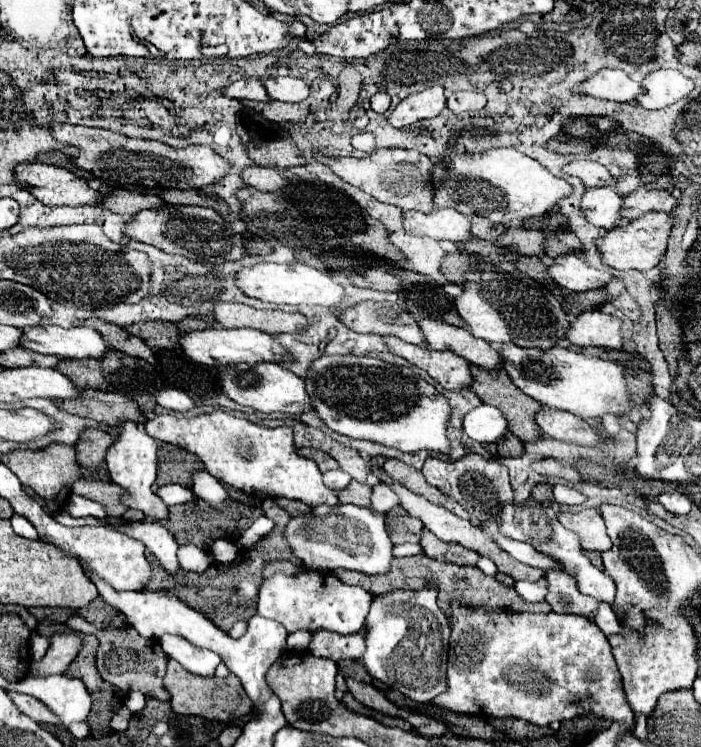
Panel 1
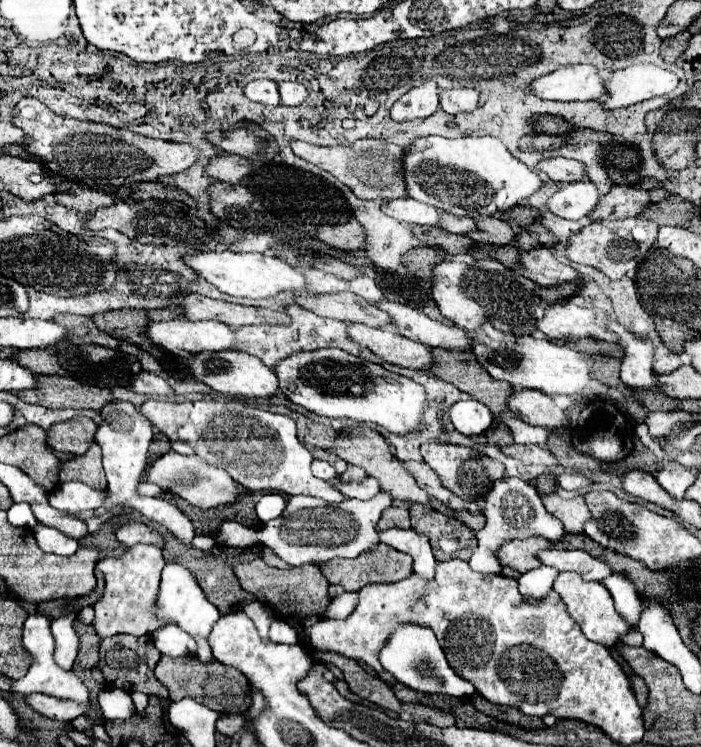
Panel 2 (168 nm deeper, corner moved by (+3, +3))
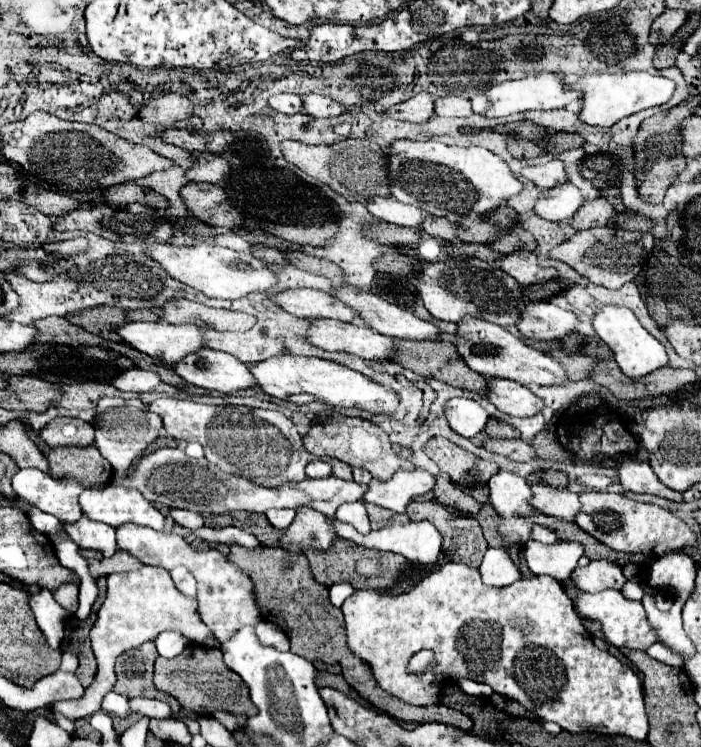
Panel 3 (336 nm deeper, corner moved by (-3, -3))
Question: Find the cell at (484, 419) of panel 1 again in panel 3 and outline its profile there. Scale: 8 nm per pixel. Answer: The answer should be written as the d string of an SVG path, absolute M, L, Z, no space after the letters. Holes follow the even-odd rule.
M450 399L444 407L444 415L448 419L448 425L462 437L476 437L486 421L488 421L488 413L484 411L484 407L474 401L474 399Z

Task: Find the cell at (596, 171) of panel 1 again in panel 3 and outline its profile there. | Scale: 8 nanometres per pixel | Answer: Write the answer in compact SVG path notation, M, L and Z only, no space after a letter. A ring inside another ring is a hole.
M552 159L546 165L536 165L536 167L522 169L520 173L528 181L532 181L538 189L550 189L550 187L554 187L558 183L566 183L564 165L562 165L560 159Z

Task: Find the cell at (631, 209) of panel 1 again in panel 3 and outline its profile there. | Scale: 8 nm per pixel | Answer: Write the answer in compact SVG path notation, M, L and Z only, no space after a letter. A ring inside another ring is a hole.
M598 197L594 201L588 201L584 203L576 217L572 217L570 225L576 229L576 231L582 231L582 229L592 229L592 227L604 227L604 225L610 225L612 219L614 219L616 211L612 209L612 205L604 199L604 197Z

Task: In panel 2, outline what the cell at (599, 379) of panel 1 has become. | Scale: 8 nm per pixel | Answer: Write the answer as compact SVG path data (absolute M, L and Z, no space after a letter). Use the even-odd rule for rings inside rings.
M484 323L478 331L468 333L472 337L472 353L486 367L486 371L500 381L508 381L516 389L536 389L546 395L580 395L592 377L592 361L566 345L552 343L548 339L534 339L530 335L514 337Z

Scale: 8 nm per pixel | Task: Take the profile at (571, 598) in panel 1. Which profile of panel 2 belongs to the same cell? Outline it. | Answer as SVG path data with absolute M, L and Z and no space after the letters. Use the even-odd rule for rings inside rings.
M558 573L558 579L554 581L554 591L560 595L560 599L564 601L564 605L568 607L570 617L576 619L576 623L580 625L580 629L584 631L584 635L590 641L602 643L606 647L614 647L614 643L618 643L618 637L626 631L630 631L632 627L616 613L614 609L614 601L612 595L608 593L608 589L602 583L588 583L584 581L580 575L574 573Z

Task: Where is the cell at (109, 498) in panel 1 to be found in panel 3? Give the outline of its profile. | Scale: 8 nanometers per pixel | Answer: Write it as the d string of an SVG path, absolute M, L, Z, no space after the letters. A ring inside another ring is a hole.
M94 445L86 447L52 447L46 453L50 473L54 477L76 477L88 487L106 487L112 481L112 465Z

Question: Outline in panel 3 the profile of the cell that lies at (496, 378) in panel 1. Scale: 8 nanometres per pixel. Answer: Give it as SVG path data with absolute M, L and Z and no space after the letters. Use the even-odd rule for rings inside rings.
M394 339L394 341L396 341L396 349L400 349L400 353L396 353L396 357L392 357L392 363L400 363L402 367L406 367L418 375L434 377L434 379L448 383L452 387L458 387L458 389L466 389L466 391L480 393L480 395L486 391L486 379L482 375L478 375L476 371L468 369L468 365L456 353L456 349L450 341L444 341L444 339L424 339L424 341Z

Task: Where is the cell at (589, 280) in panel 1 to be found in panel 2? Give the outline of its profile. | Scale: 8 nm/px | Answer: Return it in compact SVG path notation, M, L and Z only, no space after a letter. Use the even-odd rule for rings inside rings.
M546 247L522 253L520 263L526 269L526 275L542 287L570 283L570 281L576 281L580 277L580 273L574 267L560 263L554 257L554 253Z

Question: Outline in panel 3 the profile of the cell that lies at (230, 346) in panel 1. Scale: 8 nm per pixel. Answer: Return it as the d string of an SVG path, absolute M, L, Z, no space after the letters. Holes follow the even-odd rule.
M124 323L114 329L124 343L140 353L146 353L162 363L176 363L188 353L204 347L202 329L196 325L170 325L170 323Z

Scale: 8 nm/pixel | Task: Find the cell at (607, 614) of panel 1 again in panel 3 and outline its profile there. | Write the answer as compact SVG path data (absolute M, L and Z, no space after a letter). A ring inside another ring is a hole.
M654 643L646 653L648 653L650 657L662 661L662 663L672 665L672 667L682 667L682 665L684 665L684 659L676 657L676 653L672 653L672 649L668 649L666 645L660 645L660 643Z

